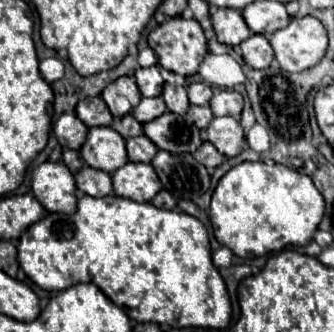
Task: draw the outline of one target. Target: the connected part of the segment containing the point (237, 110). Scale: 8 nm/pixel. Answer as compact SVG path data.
M215 90L211 98L213 116L231 116L239 118L243 110L243 96L233 90Z

